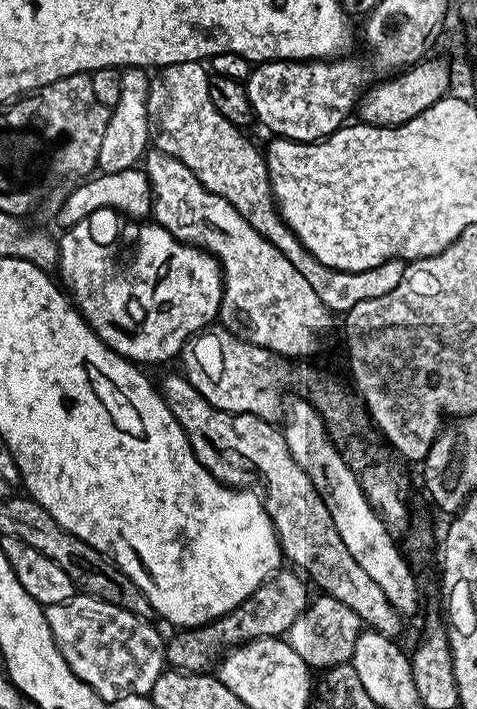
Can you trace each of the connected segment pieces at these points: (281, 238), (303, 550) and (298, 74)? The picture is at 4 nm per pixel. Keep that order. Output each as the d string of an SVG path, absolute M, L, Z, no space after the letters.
M195 60L166 66L149 79L148 126L154 133L155 151L182 162L207 192L226 198L226 202L230 202L230 206L234 206L234 210L238 210L238 214L242 214L242 218L246 218L266 242L290 258L294 270L314 286L314 294L322 298L333 314L346 314L358 306L358 302L366 302L366 298L382 298L382 294L390 294L390 290L402 282L405 261L387 260L382 266L374 266L365 272L339 272L330 266L322 266L322 262L306 250L276 209L264 152L256 149L240 133L243 131L237 125L226 122L226 118L218 114L214 102L210 102L209 75L209 69Z
M176 372L170 373L158 384L166 406L170 406L170 414L178 418L198 462L202 462L202 466L206 466L206 470L214 474L214 478L218 478L230 488L247 489L255 480L260 483L259 491L262 493L264 508L270 514L276 536L280 540L283 559L287 563L289 560L292 563L289 565L303 573L313 585L316 583L323 595L338 598L338 602L346 604L357 602L356 600L383 601L381 588L370 579L366 570L362 570L362 566L358 566L358 562L354 562L350 550L346 550L346 545L334 526L334 518L330 518L330 510L326 510L326 502L322 502L318 490L314 490L314 482L310 482L310 478L306 478L306 470L302 470L302 466L294 462L294 454L290 454L290 448L286 446L283 431L273 421L263 420L254 414L234 414L210 406L210 402L206 402L206 398L202 398L202 394L198 394L198 390L190 386L188 377Z
M333 58L331 60L265 60L257 63L246 81L253 117L255 117L257 121L261 120L261 122L272 131L271 135L276 138L296 140L300 144L312 144L315 140L325 140L330 134L334 134L340 128L345 127L346 121L349 119L347 116L350 115L351 112L353 115L354 109L357 107L366 85L369 83L368 76L364 73L363 66L356 60L348 59L349 58Z

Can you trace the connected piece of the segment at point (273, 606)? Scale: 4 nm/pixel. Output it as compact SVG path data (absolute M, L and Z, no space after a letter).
M280 570L269 576L263 584L256 587L252 596L247 596L237 608L221 616L219 620L201 624L199 628L173 631L173 636L167 637L164 646L165 665L177 672L208 674L217 667L218 661L225 652L237 648L239 644L245 644L258 638L283 637L310 603L309 585L305 577L296 570L284 571Z

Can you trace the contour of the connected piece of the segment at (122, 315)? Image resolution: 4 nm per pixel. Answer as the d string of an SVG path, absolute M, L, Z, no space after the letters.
M99 208L94 210L94 214L82 218L82 222L67 229L63 235L58 240L59 279L70 293L72 303L79 308L84 321L96 331L105 346L125 360L145 366L160 364L175 356L177 359L189 341L205 331L216 315L221 315L224 274L216 257L191 244L175 240L161 224L141 222L112 208Z

